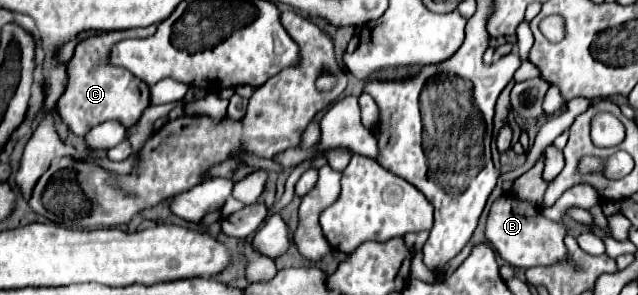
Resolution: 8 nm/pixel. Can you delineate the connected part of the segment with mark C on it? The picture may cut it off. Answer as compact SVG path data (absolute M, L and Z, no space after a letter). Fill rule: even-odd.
M157 25L143 27L143 29L109 31L109 33L101 33L101 35L95 35L95 37L81 39L77 43L75 55L67 63L67 73L69 73L67 89L57 103L57 113L63 117L63 121L69 125L69 129L77 137L85 137L95 125L105 123L109 119L117 119L125 127L133 127L139 121L141 113L149 107L149 87L147 87L147 83L141 81L141 89L139 89L139 79L133 73L129 73L127 69L121 69L121 67L103 65L99 61L103 61L109 55L111 43L117 43L117 41L123 41L123 39L133 39L133 37L149 37L149 35L155 33L155 27Z

